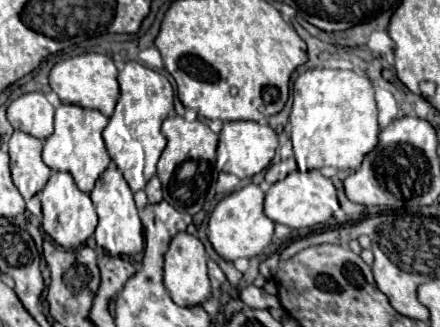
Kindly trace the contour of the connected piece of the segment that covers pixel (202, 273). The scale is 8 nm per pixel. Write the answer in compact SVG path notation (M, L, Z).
M178 233L172 243L170 249L166 253L166 265L164 265L164 285L170 291L170 297L176 305L180 307L194 307L194 305L202 305L204 301L208 301L212 297L212 289L210 289L210 279L208 279L208 267L206 267L206 249L202 245L202 241L190 233Z

